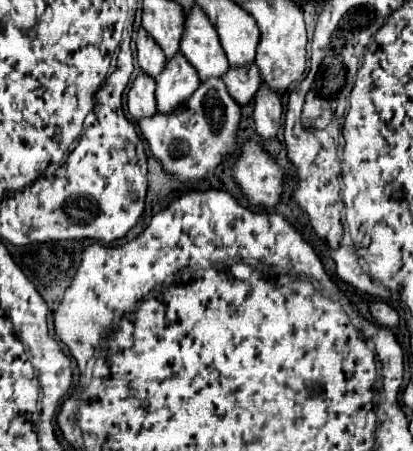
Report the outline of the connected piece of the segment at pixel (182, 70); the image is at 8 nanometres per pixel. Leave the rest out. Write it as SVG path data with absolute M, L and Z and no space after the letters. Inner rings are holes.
M182 52L174 54L174 58L166 60L166 66L162 74L156 78L156 102L160 112L172 112L176 106L180 106L194 90L200 86L198 72L186 58L182 58Z

